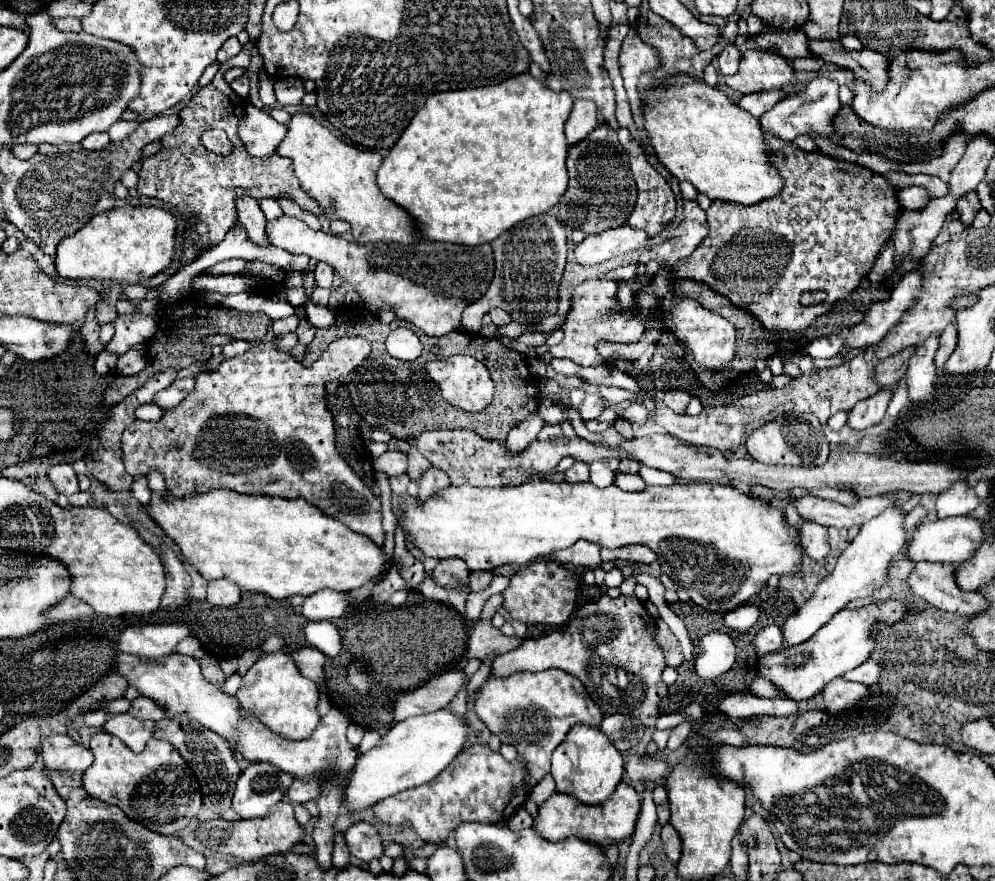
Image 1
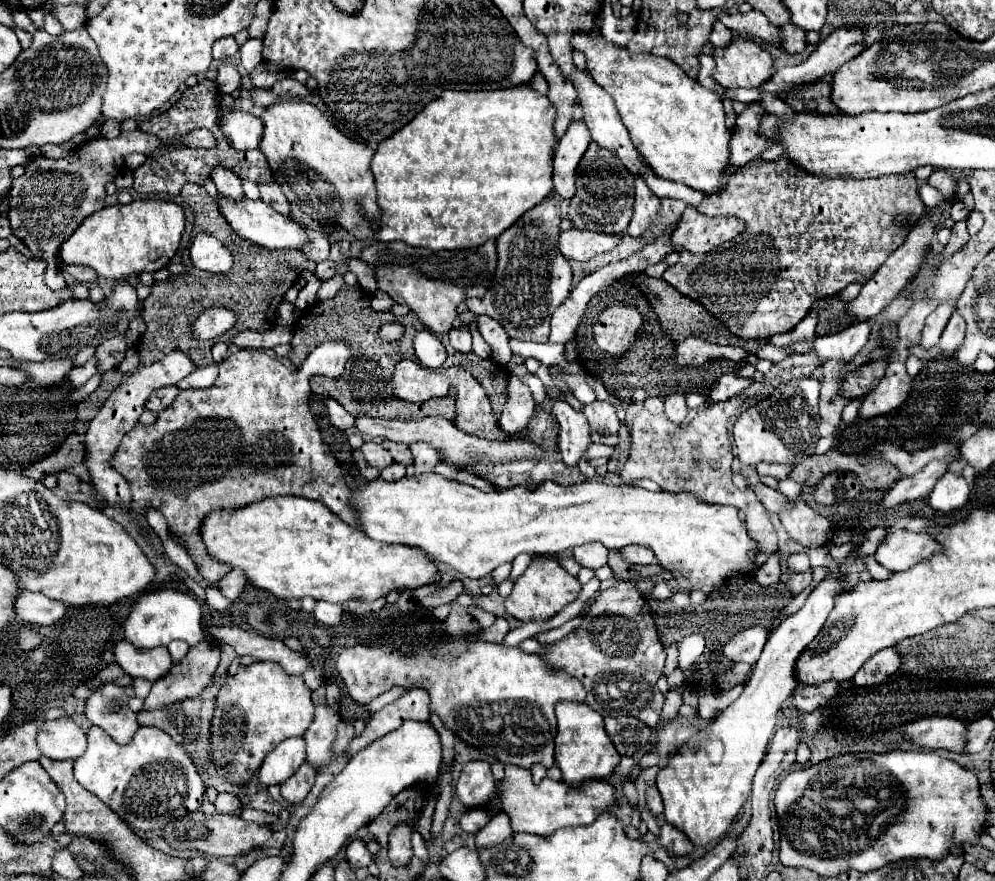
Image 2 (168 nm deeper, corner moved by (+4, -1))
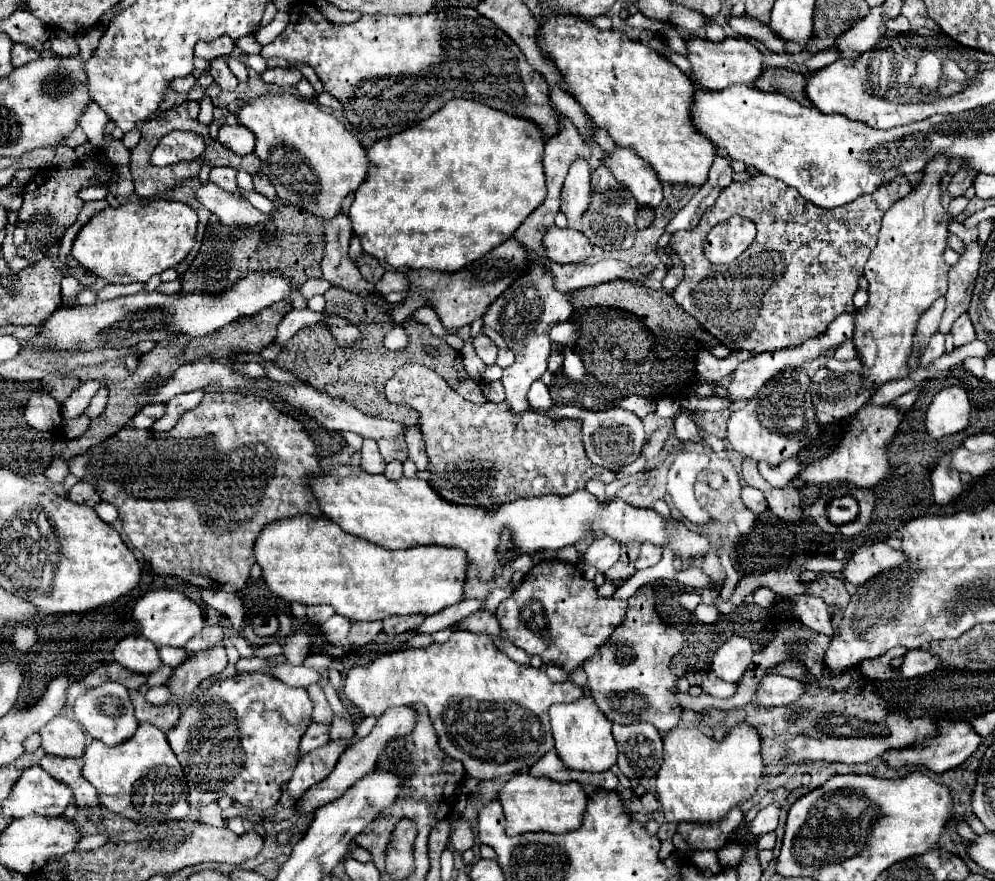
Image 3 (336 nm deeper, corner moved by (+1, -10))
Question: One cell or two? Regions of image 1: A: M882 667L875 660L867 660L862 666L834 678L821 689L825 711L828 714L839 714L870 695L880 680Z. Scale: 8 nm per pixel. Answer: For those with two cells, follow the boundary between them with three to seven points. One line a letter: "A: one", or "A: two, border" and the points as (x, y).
A: two, border (844, 676), (848, 680), (864, 683), (871, 689)

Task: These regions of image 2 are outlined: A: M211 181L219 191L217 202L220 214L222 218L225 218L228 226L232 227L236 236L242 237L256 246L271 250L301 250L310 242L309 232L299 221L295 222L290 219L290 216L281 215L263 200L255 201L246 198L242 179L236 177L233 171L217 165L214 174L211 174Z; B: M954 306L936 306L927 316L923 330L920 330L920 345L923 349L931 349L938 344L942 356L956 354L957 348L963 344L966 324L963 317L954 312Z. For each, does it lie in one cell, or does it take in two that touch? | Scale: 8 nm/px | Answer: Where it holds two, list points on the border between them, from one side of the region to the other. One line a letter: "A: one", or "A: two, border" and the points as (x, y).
A: two, border (219, 194), (227, 196), (233, 201), (240, 201), (245, 198)
B: two, border (954, 312), (944, 326), (938, 338), (938, 343)

